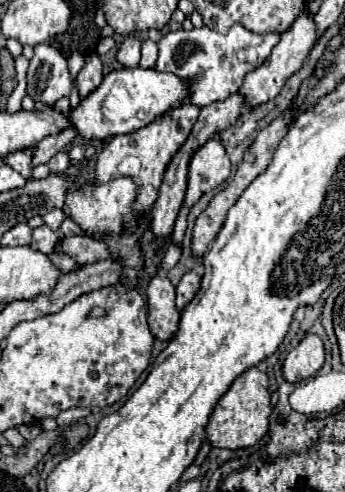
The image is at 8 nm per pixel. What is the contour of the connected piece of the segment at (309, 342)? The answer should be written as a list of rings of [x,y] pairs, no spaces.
[[[308,333],[296,349],[292,349],[284,361],[282,373],[284,379],[290,383],[300,383],[312,375],[316,375],[324,365],[326,353],[324,343],[318,335]]]

